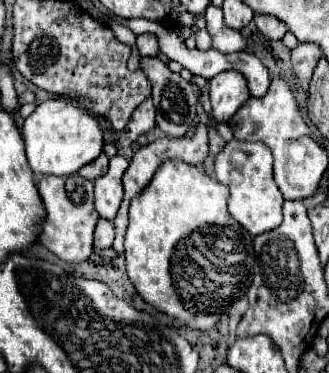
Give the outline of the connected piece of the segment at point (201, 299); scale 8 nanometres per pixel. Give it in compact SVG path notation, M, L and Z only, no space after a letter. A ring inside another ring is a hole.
M167 160L167 162L163 162L163 166L157 168L155 176L145 186L143 194L139 194L139 198L131 200L131 206L129 206L129 228L127 228L127 236L125 236L125 256L127 256L129 280L145 302L149 302L151 306L159 308L161 312L181 320L189 328L197 328L197 330L213 328L219 322L221 314L225 314L233 306L235 300L243 298L247 294L249 286L251 286L251 278L253 278L253 236L227 212L227 198L229 198L229 190L223 184L219 184L217 180L209 178L197 166L191 166L183 160Z

